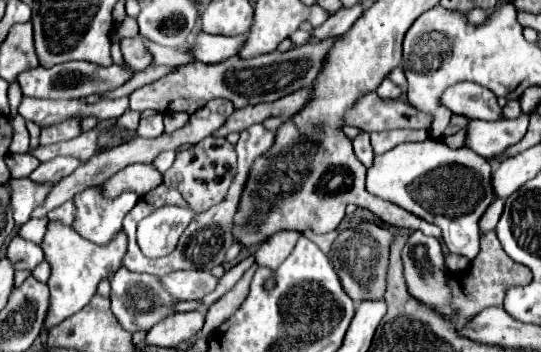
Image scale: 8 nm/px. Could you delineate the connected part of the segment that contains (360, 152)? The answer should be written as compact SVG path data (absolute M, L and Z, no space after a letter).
M368 133L358 135L352 143L354 143L354 153L356 153L356 157L358 157L366 167L370 167L376 155L374 155L374 149L372 149L372 145L370 145Z

